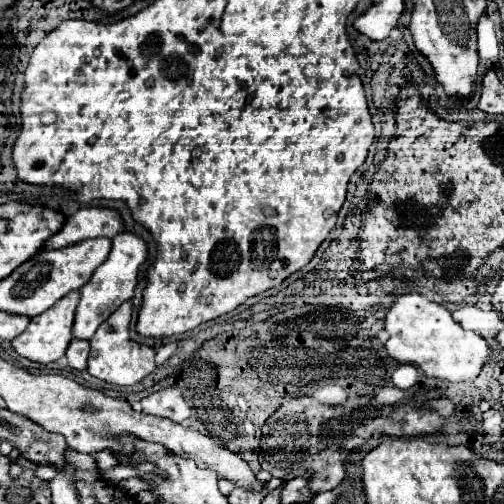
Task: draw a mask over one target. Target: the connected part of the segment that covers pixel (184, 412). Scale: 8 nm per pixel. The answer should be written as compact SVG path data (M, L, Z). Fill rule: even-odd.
M168 387L162 391L156 391L142 399L142 411L156 417L166 417L176 423L182 423L190 417L190 407L182 399L180 389Z

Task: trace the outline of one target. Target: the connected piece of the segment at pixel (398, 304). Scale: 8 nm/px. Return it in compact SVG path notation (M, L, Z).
M416 291L394 299L392 307L386 313L384 329L390 335L384 347L392 359L396 359L398 363L420 367L428 377L440 377L452 383L474 379L486 365L492 351L484 337L460 329L446 307L428 301Z

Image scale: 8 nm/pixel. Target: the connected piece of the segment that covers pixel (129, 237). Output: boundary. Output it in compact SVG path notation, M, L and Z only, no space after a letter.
M120 233L112 239L112 251L108 259L94 271L90 281L80 289L80 303L76 307L72 337L74 339L90 339L98 325L104 323L124 301L130 301L134 295L134 287L138 283L138 269L146 261L146 245L134 233Z

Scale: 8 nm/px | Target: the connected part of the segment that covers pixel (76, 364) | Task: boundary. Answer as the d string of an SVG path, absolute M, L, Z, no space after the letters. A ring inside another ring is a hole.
M70 341L70 347L66 351L66 359L68 359L68 365L72 369L78 369L78 371L86 369L88 347L90 347L88 341Z

